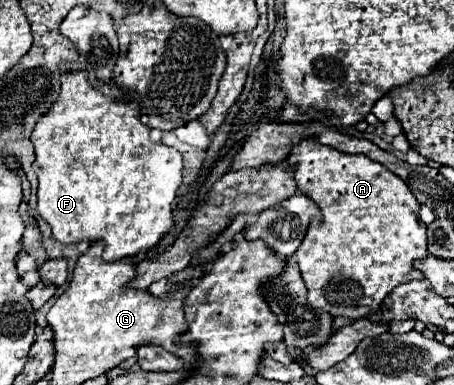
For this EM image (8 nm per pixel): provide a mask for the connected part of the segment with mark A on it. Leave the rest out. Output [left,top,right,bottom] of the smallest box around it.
[287,138,427,320]

